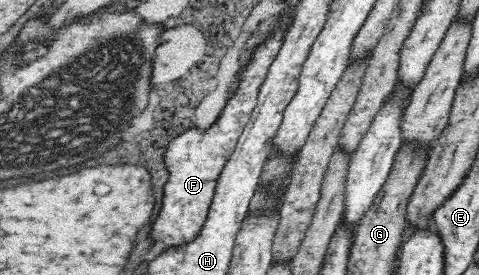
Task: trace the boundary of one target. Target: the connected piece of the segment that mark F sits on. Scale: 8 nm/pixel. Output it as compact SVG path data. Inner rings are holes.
M285 17L283 27L277 33L269 35L269 39L255 49L255 59L251 61L251 65L241 75L239 89L233 95L233 99L227 101L221 117L205 133L200 133L198 129L191 127L191 130L181 134L181 137L177 137L169 145L165 161L167 161L166 165L171 171L171 179L169 179L169 183L165 187L165 197L167 199L163 199L161 215L157 217L155 227L153 227L155 239L163 237L166 243L165 249L169 249L170 245L173 244L184 244L186 241L191 241L203 227L209 213L209 206L211 206L214 197L219 174L229 154L233 153L236 141L247 125L253 109L255 109L258 89L266 77L269 64L273 61L282 44L282 33L289 22L290 19Z

